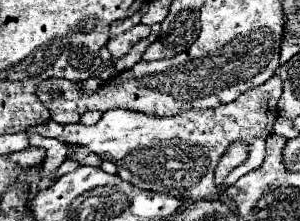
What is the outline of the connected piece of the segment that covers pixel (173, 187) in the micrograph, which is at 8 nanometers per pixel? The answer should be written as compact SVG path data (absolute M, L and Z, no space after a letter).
M274 76L264 84L238 96L234 102L222 104L212 110L188 110L174 118L150 118L146 114L134 114L132 110L108 110L94 126L60 126L48 120L44 124L30 126L26 134L50 136L64 144L84 146L90 152L98 154L102 160L122 162L116 164L120 178L128 180L138 188L166 192L176 198L184 196L190 200L198 200L218 194L218 188L214 184L214 168L232 142L242 140L250 144L250 158L246 160L246 164L234 170L234 182L262 164L264 142L272 134L272 126L278 118L276 102L280 94L282 80Z

